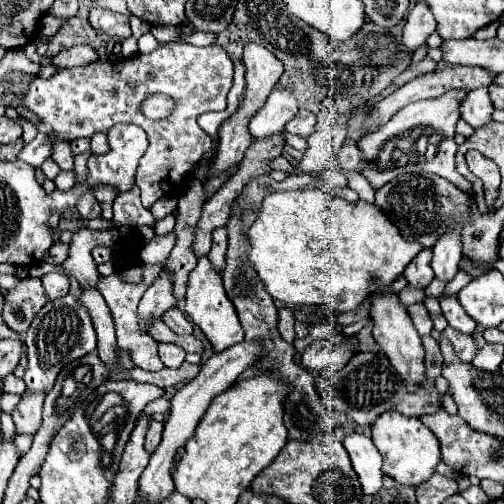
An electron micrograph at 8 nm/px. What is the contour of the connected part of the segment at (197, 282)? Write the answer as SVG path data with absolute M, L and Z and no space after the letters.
M200 257L198 265L188 275L188 287L186 287L186 313L192 317L192 321L204 331L208 341L212 343L214 351L224 351L244 339L244 331L240 327L238 315L234 313L234 305L230 305L230 299L226 297L226 291L222 287L220 273L212 267L208 257Z

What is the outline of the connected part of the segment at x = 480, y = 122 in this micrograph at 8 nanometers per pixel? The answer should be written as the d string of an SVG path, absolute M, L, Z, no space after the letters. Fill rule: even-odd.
M474 89L468 93L466 101L460 105L462 119L470 123L474 129L480 129L488 123L492 123L492 101L488 97L488 89Z

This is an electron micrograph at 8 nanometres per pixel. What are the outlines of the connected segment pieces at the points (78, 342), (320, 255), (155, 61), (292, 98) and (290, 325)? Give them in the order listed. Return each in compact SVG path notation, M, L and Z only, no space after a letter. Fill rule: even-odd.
M68 293L66 297L48 301L44 309L38 311L24 337L24 343L28 347L28 369L24 375L26 387L28 391L48 393L64 365L90 351L96 351L96 333L86 307Z
M320 189L270 193L260 207L256 223L248 229L248 241L252 247L248 257L274 299L290 305L322 305L333 313L354 311L378 287L394 283L406 265L424 249L416 241L410 243L400 237L394 223L390 223L376 205L362 199L348 203L342 197L326 195Z
M162 43L156 51L152 53L136 53L128 59L106 59L106 61L94 61L84 67L63 68L58 75L52 79L42 79L36 77L28 91L24 91L22 101L24 107L34 113L40 123L36 123L38 135L32 143L28 143L20 151L20 159L30 163L32 167L40 167L46 159L52 157L52 147L54 141L74 141L80 137L92 137L94 133L108 133L110 127L116 123L134 123L142 127L148 135L148 148L140 159L136 170L136 185L142 191L142 205L150 209L158 199L168 197L168 195L180 195L182 189L190 183L190 175L198 161L204 157L204 153L210 151L212 147L212 137L200 129L196 123L198 115L206 111L224 111L226 109L226 95L232 87L232 59L220 45L210 45L210 47L196 47L188 43ZM162 93L170 99L174 99L176 107L166 119L152 121L140 111L140 103L154 95ZM54 125L62 125L62 131L58 131Z
M276 87L268 95L266 105L250 119L248 129L252 137L260 137L260 139L280 133L296 113L298 113L296 93L290 87Z
M280 309L278 311L280 321L278 321L278 331L282 333L282 339L292 343L294 341L294 311L290 309Z

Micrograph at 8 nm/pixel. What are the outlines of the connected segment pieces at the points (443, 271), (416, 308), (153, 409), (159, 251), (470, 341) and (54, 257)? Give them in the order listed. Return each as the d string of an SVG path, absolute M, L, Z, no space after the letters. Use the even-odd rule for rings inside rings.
M450 227L448 233L442 235L434 245L430 267L436 279L450 281L458 273L458 263L462 259L462 243L458 235L460 235L460 229Z
M414 303L408 307L408 315L420 335L430 335L432 333L432 319L424 307L424 303Z
M160 397L160 399L156 399L156 401L152 401L152 403L148 403L146 407L144 407L144 411L142 411L142 415L154 415L154 413L168 413L170 411L170 401L168 399L164 399L164 397Z
M170 231L168 235L154 235L146 245L144 249L140 251L140 259L142 263L148 263L148 265L164 265L166 263L166 257L170 255L172 247L174 247L174 231Z
M446 327L446 329L442 331L442 335L444 335L444 337L446 337L446 339L452 343L452 345L454 345L454 351L458 353L460 361L470 363L470 361L474 359L476 351L478 351L474 337L464 335L464 333L458 333L458 331L454 331L452 327Z
M53 243L41 261L55 266L61 265L68 257L68 250L69 244Z

